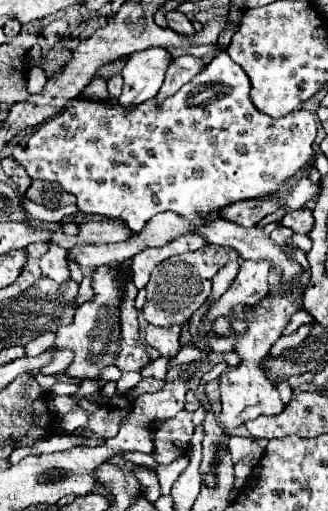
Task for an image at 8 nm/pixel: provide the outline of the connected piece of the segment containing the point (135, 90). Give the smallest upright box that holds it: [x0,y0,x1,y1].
[118,48,170,110]

